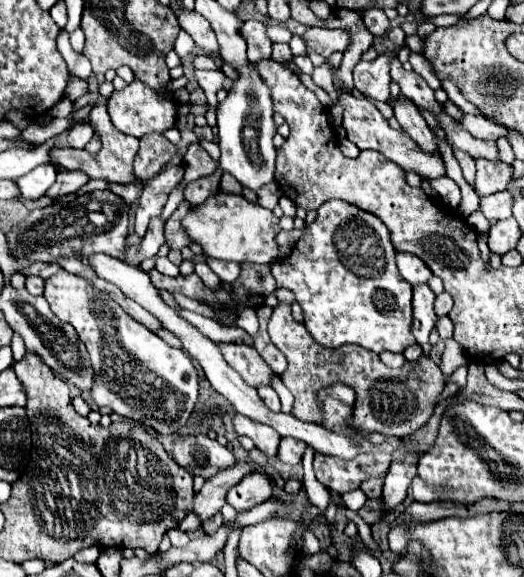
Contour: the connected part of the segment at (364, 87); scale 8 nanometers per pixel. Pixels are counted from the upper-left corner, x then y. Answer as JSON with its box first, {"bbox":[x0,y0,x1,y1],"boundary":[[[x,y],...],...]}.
{"bbox":[353,47,397,101],"boundary":[[[389,47],[383,51],[375,61],[359,61],[353,69],[355,89],[375,101],[389,101],[389,67],[391,61],[397,57],[397,49]]]}

